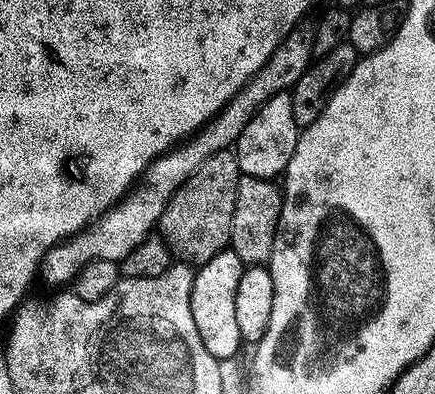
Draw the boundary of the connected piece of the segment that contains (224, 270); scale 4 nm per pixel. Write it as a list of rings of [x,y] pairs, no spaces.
[[[226,248],[196,267],[193,276],[191,316],[195,316],[195,328],[199,328],[199,340],[203,340],[203,348],[207,348],[207,352],[219,360],[237,358],[237,349],[243,346],[235,316],[235,292],[239,288],[239,276],[243,276],[245,268],[246,263],[235,256],[233,249]]]

